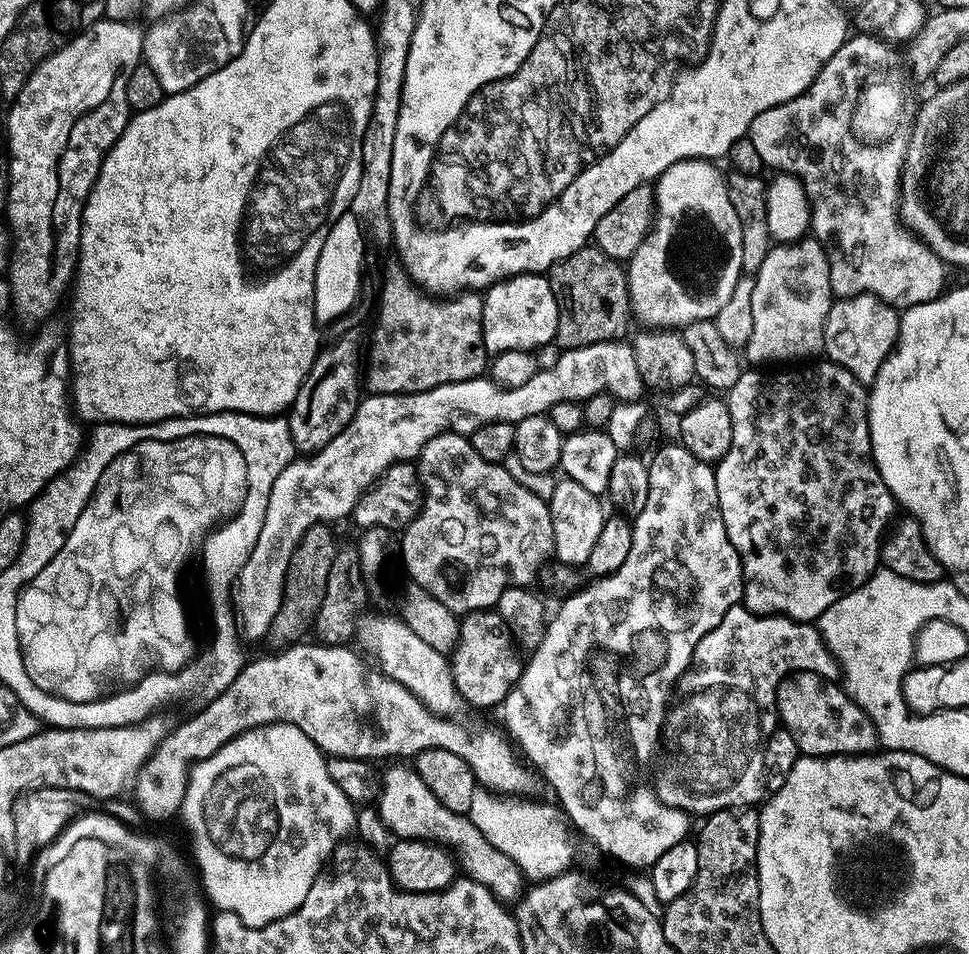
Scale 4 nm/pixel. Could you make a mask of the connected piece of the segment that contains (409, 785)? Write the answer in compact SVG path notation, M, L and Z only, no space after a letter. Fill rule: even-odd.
M415 767L392 768L379 785L378 805L380 804L380 820L393 832L393 837L402 840L426 840L439 844L453 856L461 873L470 880L486 886L503 903L517 901L525 891L526 879L520 867L512 858L506 856L486 841L486 838L474 826L467 815L446 810L434 794L422 782Z

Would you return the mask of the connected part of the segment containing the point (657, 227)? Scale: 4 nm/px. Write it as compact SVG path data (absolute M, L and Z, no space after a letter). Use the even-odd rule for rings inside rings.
M680 160L672 164L661 174L654 184L654 215L652 225L648 229L642 246L632 255L632 259L627 261L626 271L628 274L628 303L633 317L641 320L641 325L652 330L683 330L690 322L702 322L703 320L715 320L718 310L726 306L730 299L730 294L734 294L734 286L738 286L741 275L744 272L742 266L742 222L738 218L738 210L734 210L734 202L730 200L730 190L725 173L720 173L716 169L717 165L713 161L702 160Z

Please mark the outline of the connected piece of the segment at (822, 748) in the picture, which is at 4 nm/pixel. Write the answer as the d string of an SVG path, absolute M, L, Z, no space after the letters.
M801 670L785 676L776 691L774 711L780 715L779 723L782 727L794 734L794 742L798 742L801 753L805 756L854 756L871 753L877 747L876 727L867 714L849 698L836 680L825 680L816 672Z

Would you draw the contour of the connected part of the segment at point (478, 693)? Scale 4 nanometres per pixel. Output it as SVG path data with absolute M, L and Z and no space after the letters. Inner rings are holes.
M485 610L469 612L460 620L460 641L451 653L452 677L456 688L469 705L492 708L503 705L508 691L515 686L524 672L525 661L499 612ZM517 652L517 653L516 653Z

